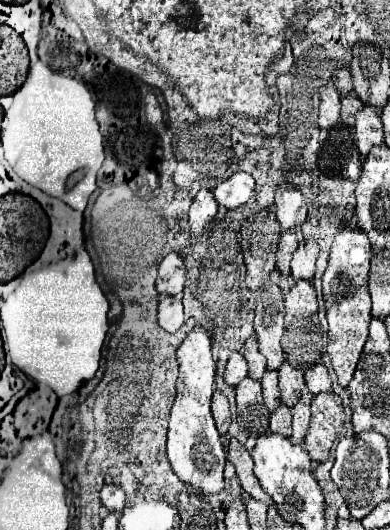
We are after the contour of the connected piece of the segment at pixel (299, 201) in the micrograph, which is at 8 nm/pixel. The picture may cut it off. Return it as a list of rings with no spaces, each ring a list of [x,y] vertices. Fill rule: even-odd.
[[[290,186],[278,188],[276,218],[284,230],[294,230],[306,222],[306,202],[296,188]]]

